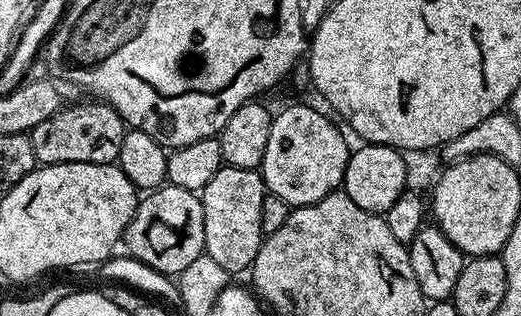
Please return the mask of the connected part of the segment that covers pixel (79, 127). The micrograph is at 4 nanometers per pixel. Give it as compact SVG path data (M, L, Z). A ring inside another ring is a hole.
M101 101L78 103L75 107L63 106L48 121L40 121L29 131L32 153L39 164L48 163L114 163L127 126L113 107Z

